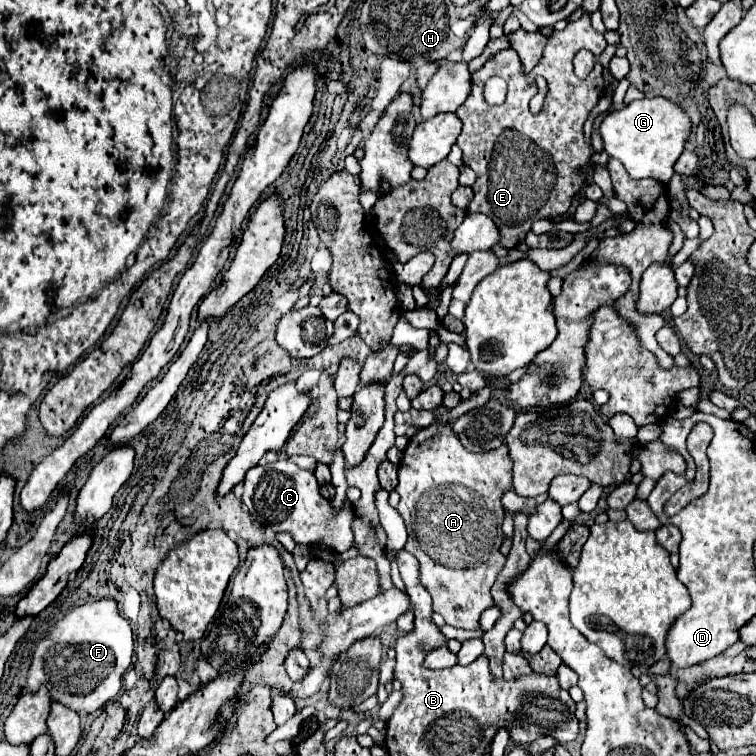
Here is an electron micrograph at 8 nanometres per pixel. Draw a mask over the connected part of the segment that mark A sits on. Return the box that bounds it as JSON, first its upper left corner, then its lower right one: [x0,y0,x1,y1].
[396,422,512,630]

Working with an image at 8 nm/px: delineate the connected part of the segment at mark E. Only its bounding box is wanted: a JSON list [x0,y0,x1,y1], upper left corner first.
[456,14,606,250]

